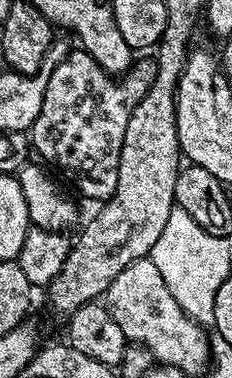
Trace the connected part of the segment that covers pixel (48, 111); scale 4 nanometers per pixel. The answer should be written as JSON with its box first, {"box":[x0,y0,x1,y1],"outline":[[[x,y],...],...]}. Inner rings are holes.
{"box":[29,51,155,202],"outline":[[[68,51],[67,57],[47,76],[41,114],[31,123],[29,144],[44,156],[42,159],[52,169],[60,168],[81,195],[102,202],[117,190],[125,126],[129,126],[133,106],[137,106],[149,86],[153,86],[155,62],[147,58],[140,64],[139,61],[132,63],[126,72],[112,78],[87,51],[78,51]]]}

